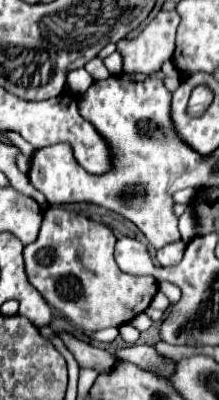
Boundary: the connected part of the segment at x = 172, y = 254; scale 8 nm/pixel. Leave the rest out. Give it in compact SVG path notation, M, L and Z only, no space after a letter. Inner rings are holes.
M178 241L174 245L166 245L166 247L158 249L156 253L162 253L162 267L170 267L170 265L176 265L178 261L182 261L184 247L186 247L186 243Z

